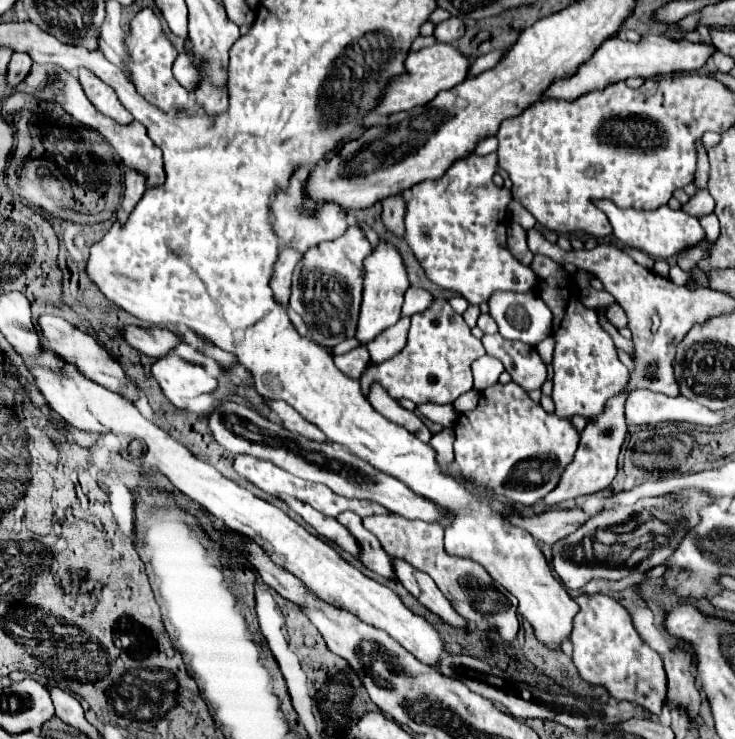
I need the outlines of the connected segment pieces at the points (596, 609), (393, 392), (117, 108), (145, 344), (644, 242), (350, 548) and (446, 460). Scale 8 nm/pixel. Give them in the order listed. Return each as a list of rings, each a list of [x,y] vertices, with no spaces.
[[[579,594],[579,614],[575,618],[571,642],[573,642],[573,664],[581,678],[591,686],[603,686],[611,698],[619,702],[633,702],[645,708],[649,714],[659,716],[665,704],[667,678],[663,662],[655,650],[651,650],[639,632],[635,630],[629,612],[613,600],[609,594]]]
[[[435,300],[425,312],[411,316],[405,348],[397,356],[363,372],[361,392],[367,398],[371,384],[379,382],[395,400],[409,398],[415,404],[453,404],[461,394],[473,388],[471,362],[483,354],[481,340],[471,334],[463,316],[457,314],[447,300]]]
[[[79,68],[79,82],[87,94],[87,98],[91,100],[91,104],[105,116],[115,118],[121,124],[127,124],[133,120],[133,116],[123,108],[123,104],[119,102],[115,90],[111,86],[107,86],[101,78],[97,78],[91,70],[87,68]]]
[[[123,326],[123,338],[129,346],[133,346],[135,350],[147,354],[147,356],[165,356],[177,342],[179,338],[169,330],[169,328],[159,328],[159,326]]]
[[[601,200],[599,206],[613,226],[613,236],[619,238],[621,242],[627,242],[623,246],[643,250],[655,258],[669,258],[673,254],[679,254],[681,248],[697,244],[699,240],[705,238],[705,232],[697,222],[697,218],[685,214],[683,210],[671,210],[667,204],[655,210],[635,210],[635,208],[619,208],[611,200]]]
[[[285,494],[279,496],[293,512],[297,512],[309,526],[313,526],[317,530],[317,534],[321,534],[327,540],[333,540],[337,546],[341,546],[345,552],[353,554],[355,558],[361,556],[361,546],[359,542],[349,534],[349,530],[345,530],[345,526],[341,526],[335,518],[323,516],[321,512],[313,510],[311,506],[305,506],[303,502],[299,502],[297,498],[289,498]]]
[[[441,430],[439,434],[435,434],[429,442],[433,446],[433,450],[437,452],[437,464],[441,468],[447,468],[455,458],[453,458],[453,430]]]

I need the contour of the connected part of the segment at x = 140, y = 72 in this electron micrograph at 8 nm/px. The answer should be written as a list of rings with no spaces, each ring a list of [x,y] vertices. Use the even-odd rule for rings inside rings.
[[[149,10],[137,12],[137,16],[131,22],[131,34],[127,36],[127,52],[129,52],[129,72],[131,82],[135,84],[137,92],[151,102],[153,106],[161,108],[163,112],[179,112],[185,110],[189,104],[189,92],[177,82],[177,78],[171,72],[171,66],[177,58],[177,50],[171,46],[171,42],[163,36],[159,18]]]

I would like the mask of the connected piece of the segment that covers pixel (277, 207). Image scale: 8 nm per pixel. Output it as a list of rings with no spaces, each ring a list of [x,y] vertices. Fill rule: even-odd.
[[[289,178],[289,186],[287,188],[279,188],[277,196],[273,200],[273,212],[275,212],[275,222],[273,222],[273,232],[279,236],[279,248],[291,248],[297,252],[305,252],[309,246],[315,246],[317,242],[325,242],[325,240],[333,240],[337,236],[341,236],[347,228],[347,220],[345,214],[341,212],[341,208],[337,204],[313,204],[309,198],[303,196],[303,180],[291,180]],[[299,206],[307,206],[307,208],[317,208],[317,214],[313,218],[303,218],[299,216],[297,208]]]

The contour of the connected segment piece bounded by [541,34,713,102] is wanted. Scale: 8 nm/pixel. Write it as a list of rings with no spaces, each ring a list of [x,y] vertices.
[[[649,34],[643,36],[639,44],[633,44],[629,40],[621,40],[617,36],[605,40],[597,52],[583,62],[575,74],[569,74],[565,78],[557,78],[543,94],[541,100],[567,100],[573,102],[579,96],[601,90],[609,84],[621,82],[629,76],[641,76],[641,78],[653,78],[653,76],[663,76],[663,74],[673,74],[673,72],[691,72],[697,70],[705,64],[705,60],[713,54],[713,48],[707,44],[693,44],[687,40],[671,40],[665,36]]]

